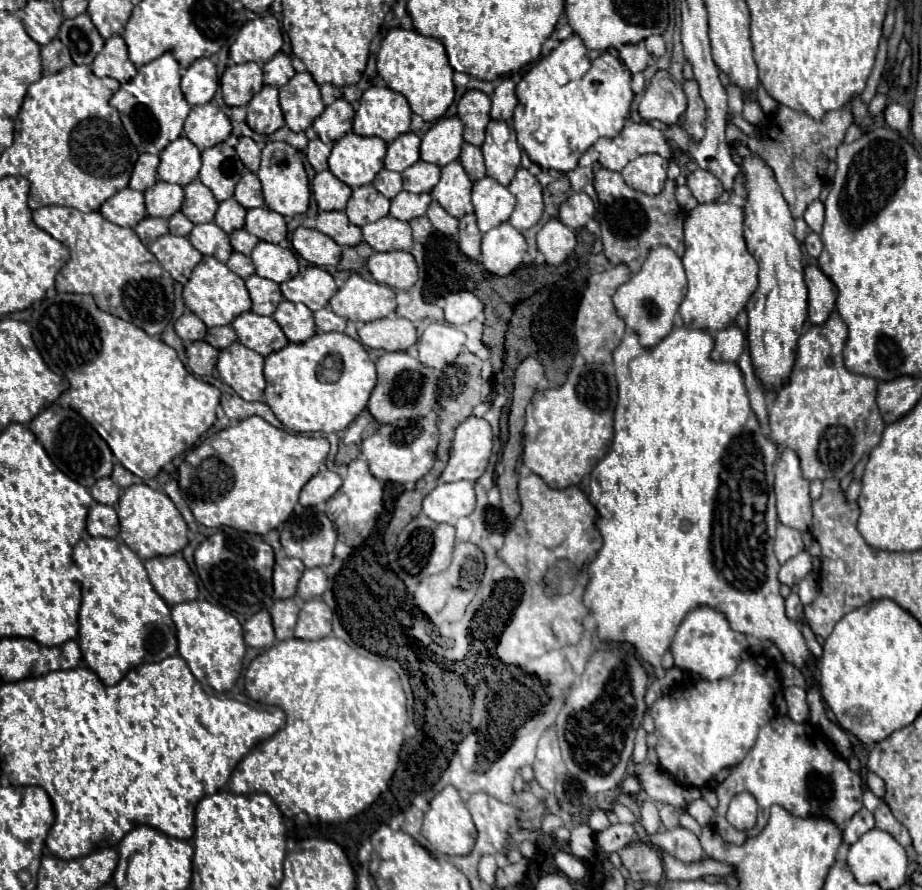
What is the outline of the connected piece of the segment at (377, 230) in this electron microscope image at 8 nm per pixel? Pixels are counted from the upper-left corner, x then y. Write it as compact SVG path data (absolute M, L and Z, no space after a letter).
M384 216L372 224L362 226L362 236L364 242L368 242L378 252L390 252L390 250L410 252L414 246L410 224L396 220L392 216Z

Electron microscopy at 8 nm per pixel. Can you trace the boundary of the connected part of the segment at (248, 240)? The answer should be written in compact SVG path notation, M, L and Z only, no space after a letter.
M242 228L242 230L236 230L236 232L230 234L230 242L232 242L232 248L234 248L236 252L242 252L242 254L250 256L252 248L258 244L258 238L252 236L250 232L246 232L246 230Z

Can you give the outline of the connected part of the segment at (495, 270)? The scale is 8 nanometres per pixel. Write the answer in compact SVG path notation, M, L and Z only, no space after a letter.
M508 222L488 230L482 238L482 264L496 276L508 276L520 266L526 254L526 240Z

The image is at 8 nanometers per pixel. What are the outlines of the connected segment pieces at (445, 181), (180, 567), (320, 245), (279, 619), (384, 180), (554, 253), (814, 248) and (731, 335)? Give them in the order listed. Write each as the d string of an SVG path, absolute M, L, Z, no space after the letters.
M456 160L442 168L442 178L434 186L432 196L446 212L452 212L452 216L462 218L474 212L474 206L470 202L470 192L472 192L472 182L464 172L462 164Z
M182 556L152 558L146 560L146 568L148 576L152 576L152 584L156 584L156 592L160 592L170 606L198 598L196 578Z
M296 228L292 246L304 260L316 266L336 266L342 256L342 246L314 228Z
M294 598L276 600L272 604L270 614L272 614L272 622L274 622L274 630L276 630L278 640L288 640L294 636L298 612L300 612L300 606Z
M380 170L372 184L386 198L394 198L402 190L402 176L398 172L392 172L392 170Z
M550 218L538 232L538 250L544 254L548 264L562 264L574 250L574 246L574 232L568 226L564 226L558 218Z
M810 232L810 234L808 234L804 246L806 246L806 250L808 250L808 254L810 254L812 258L818 258L820 252L822 252L822 240L820 240L820 236L818 236L816 232Z
M730 324L728 328L716 332L714 340L716 340L716 348L712 350L712 358L718 362L736 362L744 350L746 338L736 324Z

